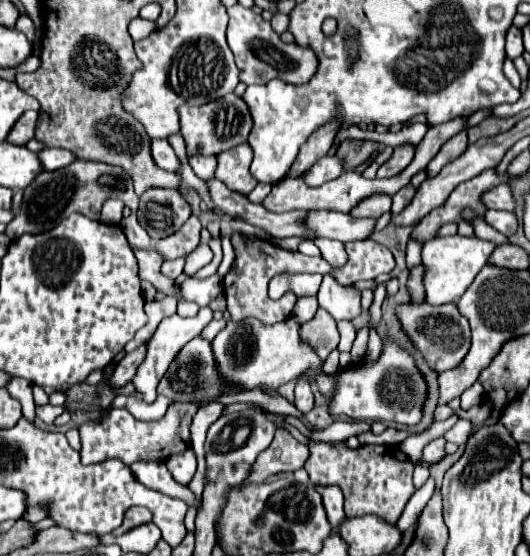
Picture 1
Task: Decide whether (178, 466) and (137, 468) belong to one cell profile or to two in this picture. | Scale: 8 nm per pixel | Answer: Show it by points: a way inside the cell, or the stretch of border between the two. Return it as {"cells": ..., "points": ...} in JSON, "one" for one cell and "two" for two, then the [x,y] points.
{"cells":"two","points":[[166,462],[168,471],[170,471],[172,477],[174,477],[174,479],[178,483],[188,486]]}

